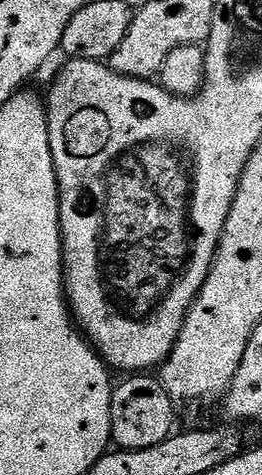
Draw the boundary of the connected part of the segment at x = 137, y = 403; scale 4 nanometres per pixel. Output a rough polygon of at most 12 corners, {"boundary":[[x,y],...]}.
{"boundary":[[134,374],[113,389],[111,441],[160,444],[176,404],[161,381]]}

